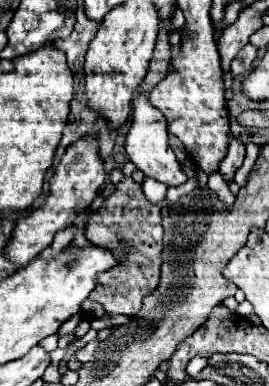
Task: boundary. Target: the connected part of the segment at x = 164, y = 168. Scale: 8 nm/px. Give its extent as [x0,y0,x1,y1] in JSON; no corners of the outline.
[125,95,189,187]

